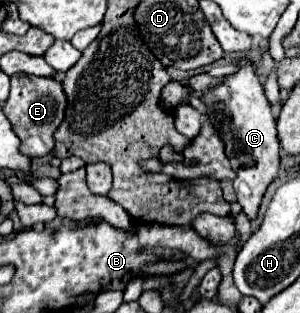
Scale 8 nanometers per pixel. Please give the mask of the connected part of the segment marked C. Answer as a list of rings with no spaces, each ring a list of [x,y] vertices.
[[[248,58],[234,60],[238,66],[236,72],[220,78],[218,84],[210,86],[202,102],[206,104],[206,118],[216,128],[220,140],[224,142],[224,150],[230,166],[236,172],[234,192],[240,202],[244,214],[252,220],[256,218],[260,200],[266,192],[266,186],[278,176],[280,166],[280,144],[276,140],[276,118],[270,112],[270,102],[264,94],[262,84],[256,76],[256,66]]]

